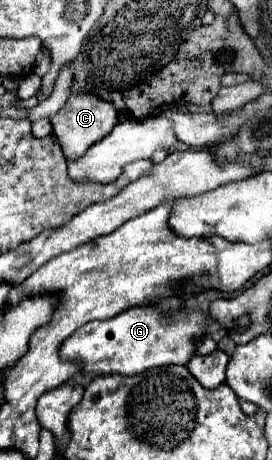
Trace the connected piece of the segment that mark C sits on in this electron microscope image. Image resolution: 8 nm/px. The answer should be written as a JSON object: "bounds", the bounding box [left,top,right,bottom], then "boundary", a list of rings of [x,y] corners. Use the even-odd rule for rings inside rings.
{"bounds":[51,95,117,159],"boundary":[[[71,95],[65,103],[65,107],[53,115],[51,119],[53,125],[53,135],[59,139],[63,153],[69,159],[77,159],[81,157],[93,143],[97,143],[99,139],[103,139],[107,133],[111,133],[111,129],[117,125],[117,109],[113,103],[103,101],[95,95]]]}

